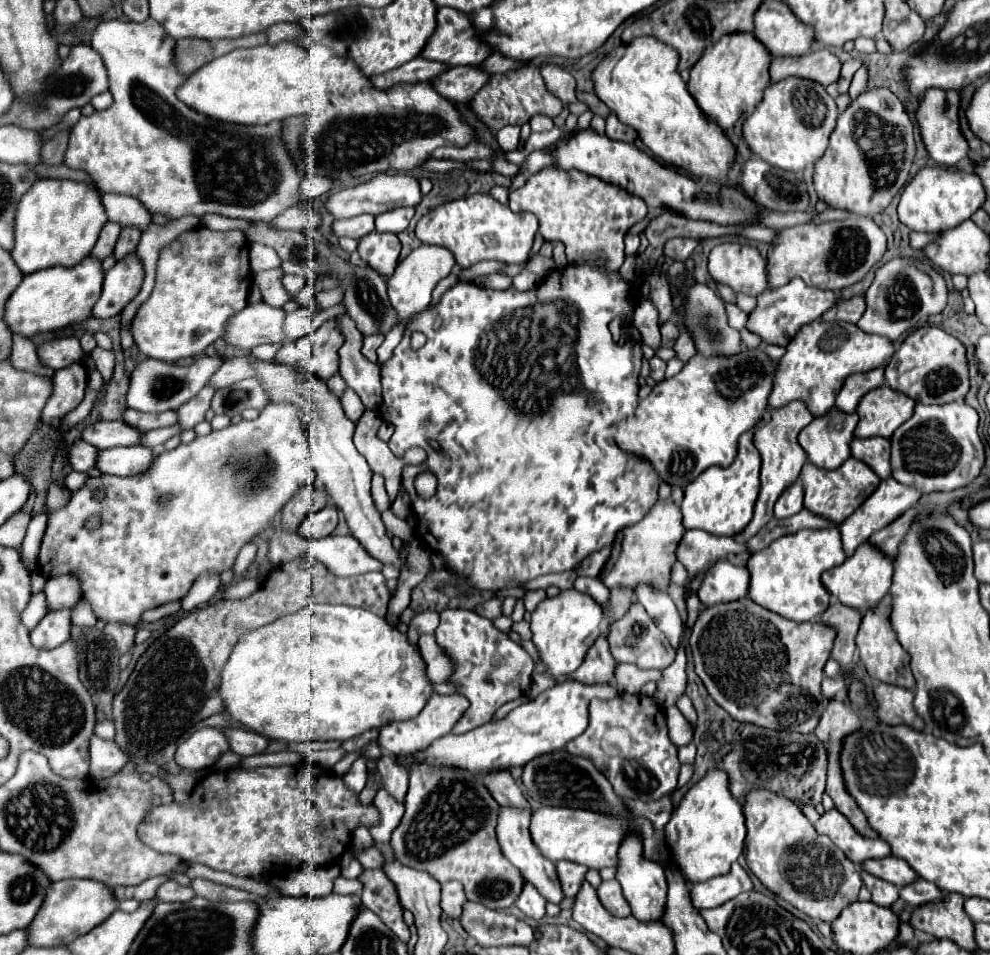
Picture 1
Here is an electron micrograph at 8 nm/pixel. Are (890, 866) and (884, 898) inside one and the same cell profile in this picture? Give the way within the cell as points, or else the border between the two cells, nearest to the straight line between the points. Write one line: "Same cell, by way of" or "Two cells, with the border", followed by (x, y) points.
Two cells, with the border (860, 871), (868, 872), (870, 875), (876, 876), (878, 879), (883, 879), (885, 882), (893, 883), (897, 888), (899, 888)

